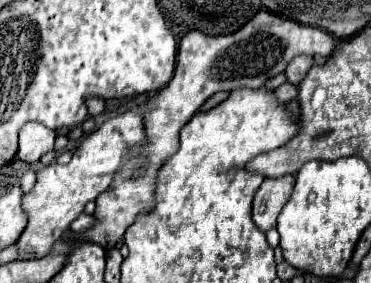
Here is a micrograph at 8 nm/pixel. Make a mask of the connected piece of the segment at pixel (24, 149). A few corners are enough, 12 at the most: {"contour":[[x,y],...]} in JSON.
{"contour":[[27,123],[19,133],[17,159],[37,163],[53,151],[55,131]]}

